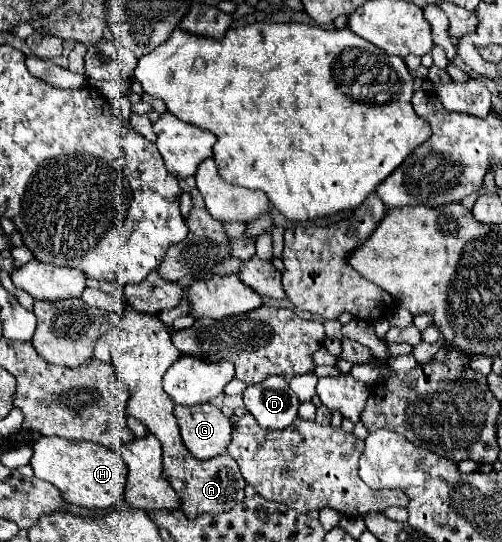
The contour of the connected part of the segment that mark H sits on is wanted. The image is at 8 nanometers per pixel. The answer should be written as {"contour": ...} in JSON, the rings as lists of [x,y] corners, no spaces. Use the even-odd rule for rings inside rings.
{"contour":[[[39,437],[33,449],[35,453],[31,459],[31,467],[35,471],[35,477],[55,485],[67,503],[85,509],[107,509],[123,501],[127,465],[119,451],[97,443],[69,441],[63,437]]]}

